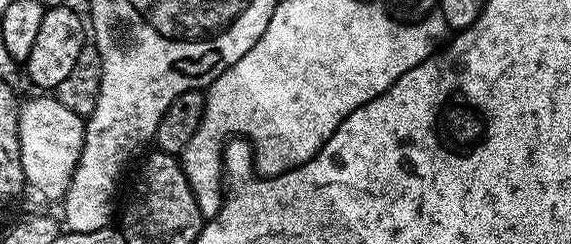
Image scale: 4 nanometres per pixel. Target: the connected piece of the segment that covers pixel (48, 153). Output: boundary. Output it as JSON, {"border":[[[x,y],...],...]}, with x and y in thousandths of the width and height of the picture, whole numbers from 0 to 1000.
{"border":[[[63,389],[58,414],[44,410],[35,434],[32,570],[44,746],[77,807],[103,828],[119,779],[123,734],[144,635],[149,484],[130,471],[123,439],[109,439],[96,393]]]}

